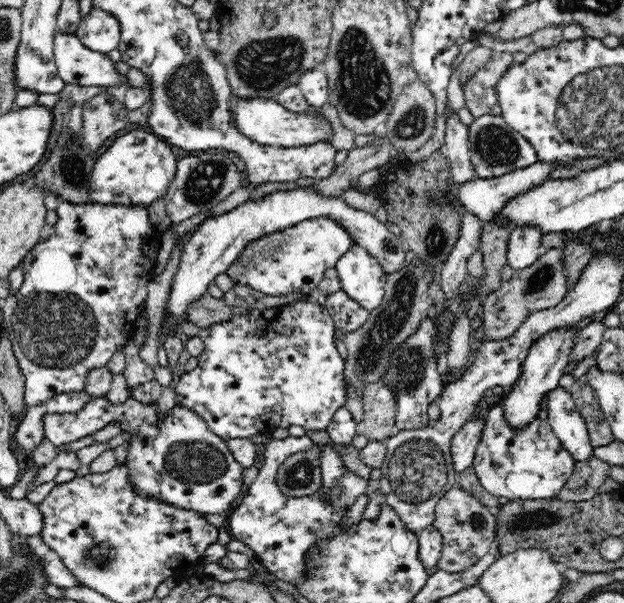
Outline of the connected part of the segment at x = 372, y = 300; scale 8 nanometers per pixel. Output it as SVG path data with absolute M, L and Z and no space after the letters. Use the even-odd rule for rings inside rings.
M353 245L335 265L341 290L360 307L371 311L381 305L388 275L365 247Z

